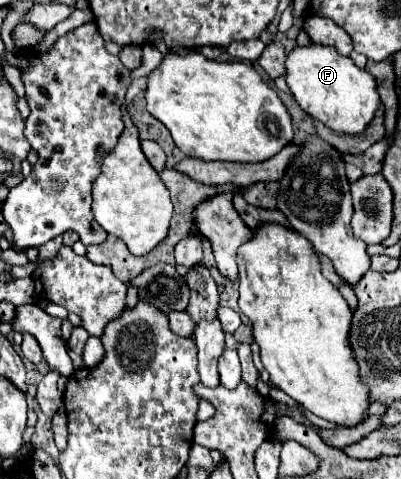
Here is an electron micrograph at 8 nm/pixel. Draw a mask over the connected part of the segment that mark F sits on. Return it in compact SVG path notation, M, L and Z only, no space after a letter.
M314 42L290 50L286 60L286 82L304 112L318 118L328 128L344 134L362 132L380 104L376 82L366 70L360 70L352 58L340 56L334 48Z

